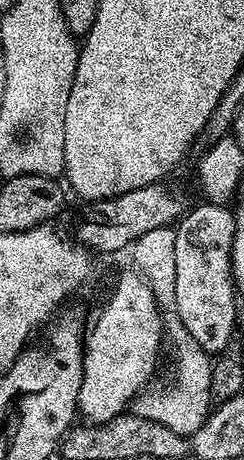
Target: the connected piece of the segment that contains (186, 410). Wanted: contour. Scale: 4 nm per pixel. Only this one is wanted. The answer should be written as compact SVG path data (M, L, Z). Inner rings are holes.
M173 315L164 322L164 332L167 341L177 345L177 354L173 357L173 382L161 385L158 389L146 387L133 398L132 412L137 416L161 423L163 427L171 427L179 436L189 439L193 433L203 427L211 412L210 393L212 391L213 361L210 354L204 353L195 339L187 335L187 327L177 316Z

